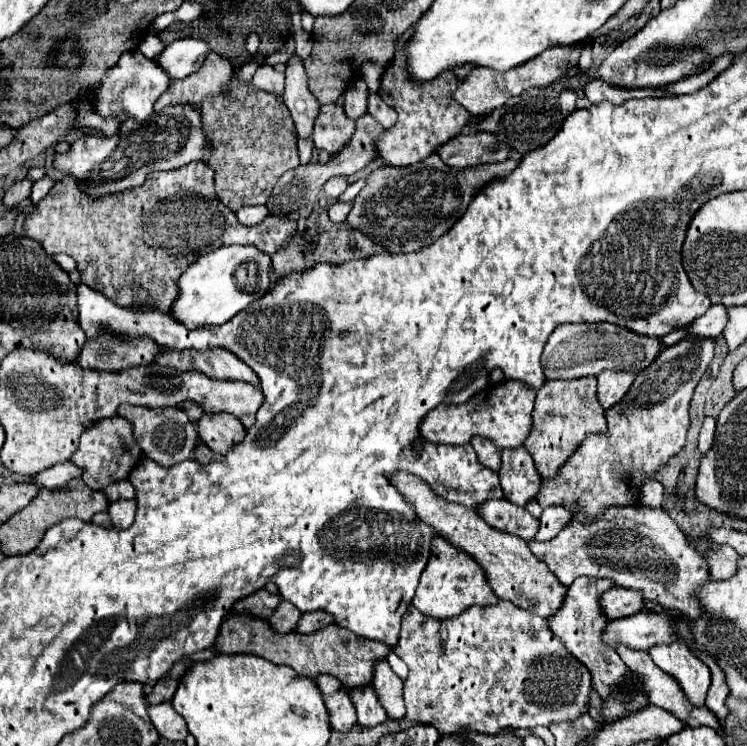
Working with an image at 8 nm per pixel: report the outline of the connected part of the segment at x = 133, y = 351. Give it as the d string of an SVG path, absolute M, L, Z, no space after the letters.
M100 336L82 346L76 364L88 370L120 372L132 366L154 364L156 354L160 354L160 350L164 348L148 338L142 338L138 342L122 342L110 336Z

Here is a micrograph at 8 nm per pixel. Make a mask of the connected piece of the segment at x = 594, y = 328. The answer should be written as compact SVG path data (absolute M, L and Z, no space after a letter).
M608 322L602 324L562 324L558 326L542 352L542 370L546 378L582 378L582 376L598 376L602 370L624 370L624 372L640 372L654 362L660 354L662 344L660 338L638 336L622 326L614 326Z

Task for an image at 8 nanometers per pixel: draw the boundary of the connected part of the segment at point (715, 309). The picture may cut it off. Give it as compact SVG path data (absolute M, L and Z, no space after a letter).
M712 306L704 316L686 326L688 338L716 338L726 326L726 306Z

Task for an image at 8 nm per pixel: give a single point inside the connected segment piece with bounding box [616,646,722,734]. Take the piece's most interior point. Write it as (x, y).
(664, 692)

